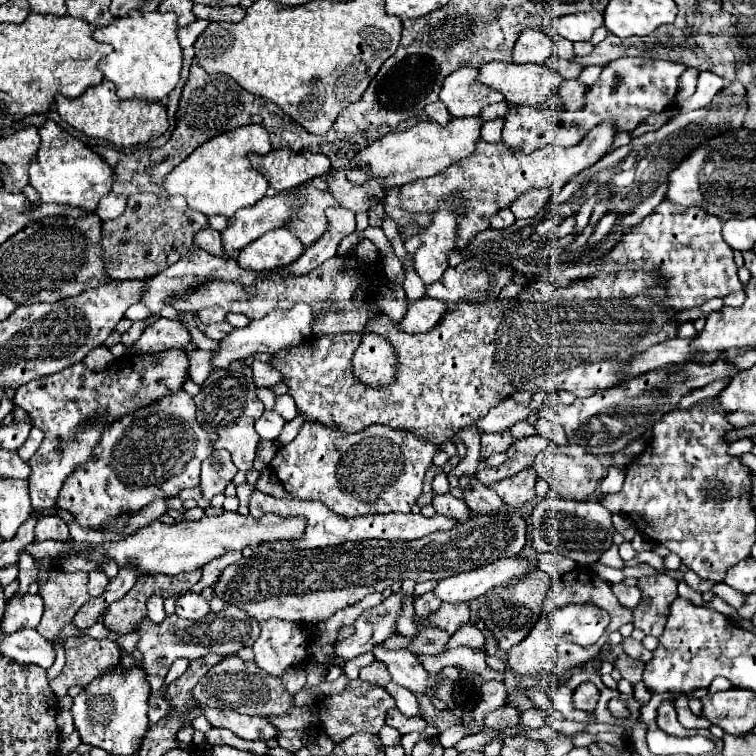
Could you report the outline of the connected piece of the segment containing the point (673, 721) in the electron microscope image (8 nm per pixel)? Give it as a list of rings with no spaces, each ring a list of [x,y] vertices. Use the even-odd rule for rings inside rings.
[[[664,700],[664,702],[658,706],[656,724],[658,724],[660,730],[664,730],[664,732],[668,732],[668,734],[672,734],[672,736],[694,736],[694,734],[702,734],[702,736],[714,740],[718,748],[722,748],[722,740],[714,738],[708,730],[688,730],[688,728],[684,728],[684,726],[678,722],[678,718],[676,718],[676,710],[674,710],[674,706],[672,706],[670,700]]]

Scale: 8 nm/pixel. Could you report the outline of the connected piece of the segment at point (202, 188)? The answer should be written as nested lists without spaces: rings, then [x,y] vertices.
[[[248,124],[226,134],[220,134],[202,146],[198,146],[184,162],[180,162],[164,180],[168,194],[180,194],[186,198],[190,208],[202,212],[204,216],[222,214],[226,218],[234,216],[236,210],[256,204],[264,198],[268,184],[266,178],[256,172],[248,160],[250,152],[268,154],[272,150],[268,132],[262,126]]]

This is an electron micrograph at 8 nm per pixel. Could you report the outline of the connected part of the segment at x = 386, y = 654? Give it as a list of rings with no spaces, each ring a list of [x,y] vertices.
[[[376,644],[372,654],[374,654],[374,660],[386,664],[396,684],[412,692],[426,692],[424,690],[424,684],[428,680],[426,670],[422,668],[422,664],[414,658],[410,650],[388,650],[382,644]]]

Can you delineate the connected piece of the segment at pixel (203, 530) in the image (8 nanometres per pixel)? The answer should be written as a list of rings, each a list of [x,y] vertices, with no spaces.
[[[222,512],[220,516],[208,518],[204,516],[198,522],[180,522],[180,524],[162,524],[160,520],[152,522],[150,526],[138,530],[136,534],[114,542],[114,544],[98,544],[92,546],[92,552],[84,552],[80,556],[96,560],[98,564],[102,560],[116,560],[120,566],[126,564],[128,560],[134,562],[134,568],[138,574],[154,572],[154,574],[180,574],[180,572],[192,572],[214,558],[224,556],[230,550],[242,552],[244,548],[256,548],[260,544],[272,544],[272,542],[294,542],[304,536],[306,530],[306,518],[304,516],[278,516],[278,514],[266,514],[262,518],[254,516],[242,516],[238,512]]]

